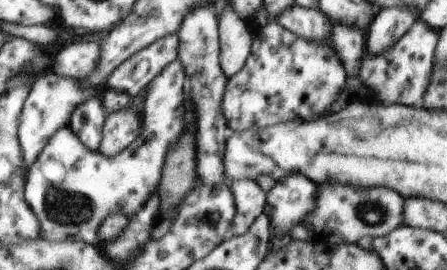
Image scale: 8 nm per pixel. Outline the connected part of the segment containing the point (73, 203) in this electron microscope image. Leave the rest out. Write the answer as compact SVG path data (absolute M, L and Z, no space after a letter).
M177 59L172 61L163 71L153 79L149 85L145 105L141 112L142 131L140 136L126 147L121 153L113 157L104 156L85 148L81 140L73 133L70 126L58 129L47 142L37 159L28 167L24 198L34 211L41 226L43 240L75 240L95 245L99 243L98 229L101 222L111 214L135 215L156 193L160 184L162 169L170 146L175 146L184 133L184 119L186 115L186 75Z

